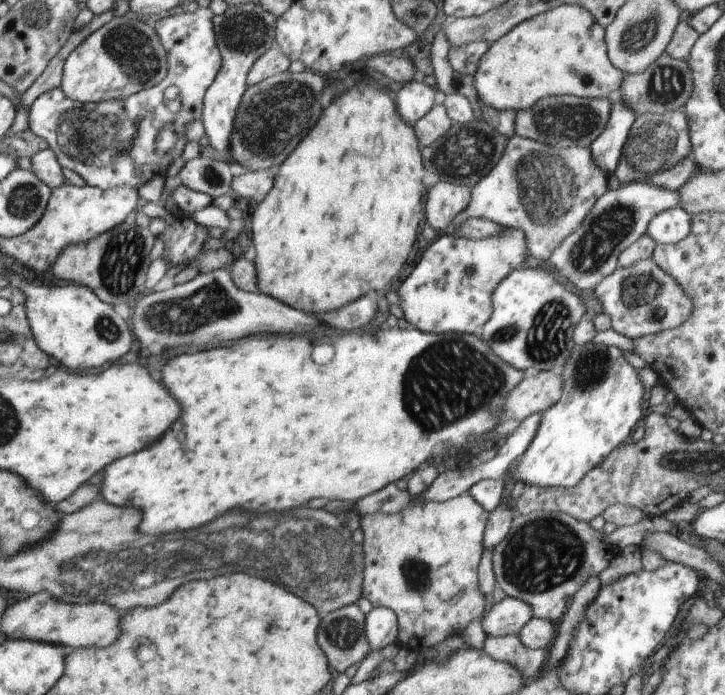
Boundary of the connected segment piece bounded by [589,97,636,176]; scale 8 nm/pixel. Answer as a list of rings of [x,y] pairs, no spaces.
[[[616,97],[612,100],[612,111],[605,130],[592,142],[591,160],[595,166],[606,173],[614,174],[626,145],[636,116]]]

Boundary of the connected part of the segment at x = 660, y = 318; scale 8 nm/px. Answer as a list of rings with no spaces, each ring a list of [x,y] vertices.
[[[652,258],[629,268],[618,267],[594,290],[603,312],[612,321],[612,329],[630,339],[677,328],[689,318],[693,306],[681,287]]]

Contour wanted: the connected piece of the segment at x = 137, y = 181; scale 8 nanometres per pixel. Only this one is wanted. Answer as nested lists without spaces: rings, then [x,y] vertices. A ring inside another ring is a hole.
[[[197,7],[192,14],[178,12],[154,24],[155,32],[159,35],[160,43],[165,49],[168,66],[166,77],[157,86],[138,93],[126,93],[127,97],[121,99],[110,99],[98,103],[80,103],[71,100],[64,95],[60,87],[50,90],[43,93],[29,107],[29,130],[48,144],[60,166],[80,175],[86,181],[86,185],[101,190],[117,187],[138,189],[158,176],[166,180],[169,167],[181,157],[188,142],[185,134],[188,124],[202,119],[203,99],[221,68],[222,58],[216,43],[214,16],[208,7]],[[166,125],[175,130],[178,141],[171,152],[160,155],[155,150],[155,141],[159,137],[160,130]]]

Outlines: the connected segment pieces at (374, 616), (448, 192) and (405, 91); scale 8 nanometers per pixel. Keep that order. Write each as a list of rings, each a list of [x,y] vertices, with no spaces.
[[[374,607],[365,616],[364,631],[370,651],[377,652],[397,640],[397,617],[392,610]]]
[[[438,181],[433,188],[427,190],[426,224],[424,225],[431,226],[441,233],[468,209],[470,200],[470,188]]]
[[[410,81],[395,89],[394,102],[397,114],[406,125],[413,126],[434,106],[434,91],[426,84]]]

